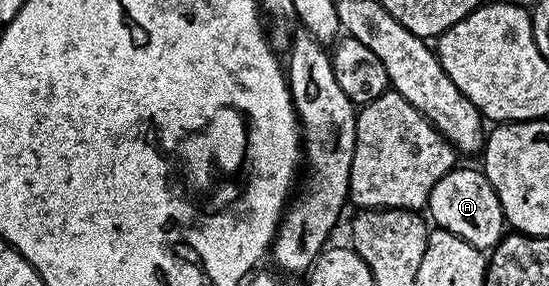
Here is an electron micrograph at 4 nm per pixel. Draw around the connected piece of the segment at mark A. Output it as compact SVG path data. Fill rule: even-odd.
M453 168L449 174L442 176L442 180L438 180L438 184L434 184L428 197L427 217L433 223L436 221L435 225L439 229L466 240L472 246L477 246L481 252L491 251L506 234L502 204L483 169L460 169Z

